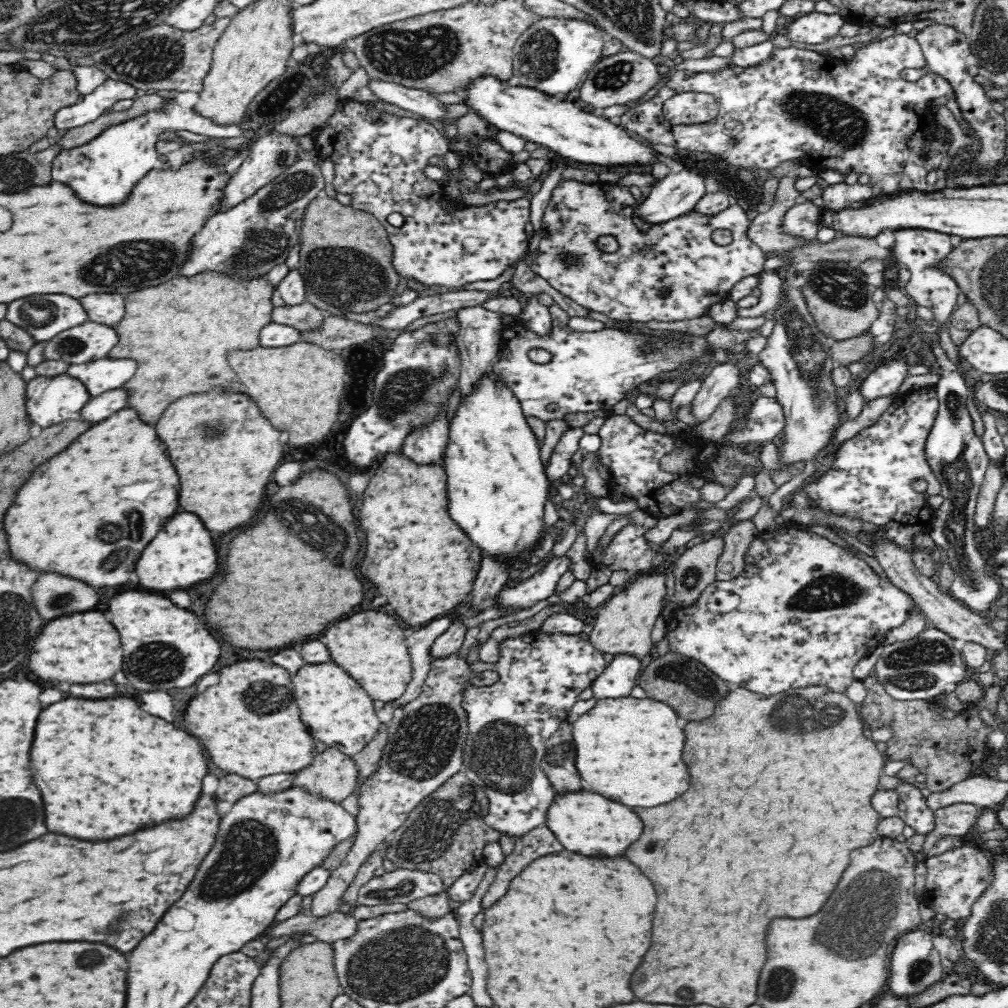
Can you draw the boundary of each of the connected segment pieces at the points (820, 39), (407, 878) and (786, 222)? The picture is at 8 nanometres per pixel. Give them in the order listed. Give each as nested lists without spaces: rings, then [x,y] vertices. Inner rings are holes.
[[[816,11],[807,15],[796,17],[786,28],[783,36],[788,41],[806,43],[806,44],[822,44],[830,38],[833,38],[842,28],[844,19],[837,14],[823,14]]]
[[[396,868],[382,876],[374,876],[359,889],[357,905],[408,904],[412,900],[443,892],[440,876],[432,872]]]
[[[812,201],[791,203],[783,216],[783,229],[788,234],[795,234],[802,238],[816,238],[822,228],[822,219],[823,209],[818,208]]]

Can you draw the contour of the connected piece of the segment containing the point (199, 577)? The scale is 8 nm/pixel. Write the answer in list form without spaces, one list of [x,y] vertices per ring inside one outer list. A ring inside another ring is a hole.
[[[180,512],[172,516],[172,520],[168,520],[158,532],[158,536],[144,548],[142,558],[136,564],[136,574],[140,578],[140,586],[154,592],[164,592],[164,590],[188,588],[196,582],[208,580],[216,572],[216,568],[218,568],[218,556],[210,532],[196,514]]]

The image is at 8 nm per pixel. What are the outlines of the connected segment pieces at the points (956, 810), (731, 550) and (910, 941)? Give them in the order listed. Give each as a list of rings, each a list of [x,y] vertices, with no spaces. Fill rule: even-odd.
[[[954,803],[935,810],[935,828],[925,838],[924,852],[928,852],[937,840],[949,836],[964,836],[972,828],[982,811],[975,804]]]
[[[751,520],[740,521],[722,536],[724,550],[716,565],[715,580],[725,581],[737,577],[746,566],[745,554],[756,536]]]
[[[918,930],[915,932],[908,932],[902,935],[893,949],[890,970],[890,990],[896,996],[912,996],[922,992],[924,988],[928,988],[930,984],[935,984],[946,974],[942,970],[942,957],[935,949],[933,943],[934,936],[928,932]]]

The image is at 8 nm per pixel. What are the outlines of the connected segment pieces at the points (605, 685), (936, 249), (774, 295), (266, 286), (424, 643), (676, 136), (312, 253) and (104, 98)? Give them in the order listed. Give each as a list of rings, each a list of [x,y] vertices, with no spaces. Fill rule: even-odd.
[[[614,654],[613,660],[592,683],[594,698],[616,699],[628,696],[637,685],[642,661],[633,654]]]
[[[906,228],[906,230],[894,230],[893,233],[896,238],[891,249],[896,255],[895,258],[900,260],[900,262],[904,262],[911,272],[911,279],[906,284],[906,292],[908,292],[909,298],[914,299],[915,304],[929,308],[933,313],[933,320],[939,326],[943,326],[940,329],[939,345],[944,349],[946,357],[956,365],[956,371],[960,373],[960,377],[966,382],[967,373],[962,365],[959,346],[954,344],[950,333],[946,329],[948,318],[950,318],[954,308],[956,308],[956,298],[958,298],[960,289],[957,282],[939,266],[946,258],[946,255],[952,252],[950,235],[924,228]]]
[[[764,270],[756,274],[756,277],[758,277],[756,286],[761,290],[759,302],[752,308],[736,306],[736,318],[756,318],[764,314],[769,315],[770,311],[779,306],[782,280],[778,272]]]
[[[202,272],[198,276],[190,276],[190,278],[182,278],[178,276],[174,280],[169,280],[159,284],[158,286],[144,288],[142,290],[130,293],[130,296],[124,296],[126,298],[126,312],[113,327],[118,333],[118,344],[107,354],[111,358],[132,358],[138,362],[138,370],[136,374],[132,376],[132,380],[125,384],[122,388],[130,392],[130,408],[136,408],[142,416],[142,420],[146,420],[146,424],[156,424],[160,420],[160,416],[164,414],[164,410],[174,404],[175,400],[182,397],[200,394],[208,391],[222,391],[225,388],[229,388],[234,380],[234,372],[228,372],[228,362],[226,362],[226,354],[230,350],[236,350],[236,348],[256,348],[260,345],[259,336],[260,330],[267,324],[272,322],[272,311],[276,308],[272,303],[272,295],[276,286],[272,285],[268,279],[264,276],[252,276],[252,278],[234,278],[231,274],[224,274],[223,272]]]
[[[438,616],[423,625],[423,627],[410,630],[410,634],[406,638],[406,644],[411,656],[413,675],[405,688],[404,694],[395,700],[398,707],[402,706],[402,704],[408,704],[408,702],[412,702],[414,698],[420,696],[422,685],[430,672],[431,663],[433,662],[431,656],[432,645],[436,638],[450,628],[451,624],[452,620],[448,619],[448,617]]]
[[[900,33],[878,42],[872,42],[872,44],[858,45],[856,46],[855,55],[850,60],[837,59],[832,54],[825,55],[808,50],[798,50],[798,48],[792,47],[772,47],[772,50],[772,55],[766,60],[762,60],[760,64],[752,64],[744,67],[732,64],[712,72],[677,70],[673,72],[666,86],[664,86],[656,96],[629,109],[628,112],[621,117],[621,124],[632,135],[644,142],[650,142],[652,146],[654,144],[664,144],[664,146],[674,146],[674,148],[681,151],[709,152],[712,155],[720,154],[721,157],[725,158],[726,162],[734,166],[734,168],[744,168],[751,171],[763,169],[769,172],[777,166],[780,166],[782,162],[792,160],[797,162],[799,166],[802,165],[810,168],[814,174],[819,174],[819,172],[823,170],[833,170],[840,173],[844,179],[851,172],[858,173],[858,176],[867,174],[870,177],[871,186],[875,188],[874,192],[880,196],[891,197],[907,193],[908,191],[920,191],[920,193],[931,192],[927,184],[926,176],[931,170],[940,168],[942,162],[948,158],[948,150],[950,150],[953,142],[953,138],[941,138],[941,136],[935,134],[939,125],[936,123],[936,110],[934,110],[935,106],[932,105],[932,101],[940,96],[951,96],[952,88],[950,88],[950,83],[940,77],[940,75],[928,74],[920,78],[917,82],[906,81],[902,78],[900,72],[902,72],[904,68],[924,68],[924,64],[926,64],[924,56],[922,55],[922,48],[916,38],[910,38],[908,34]],[[692,91],[714,95],[719,104],[718,116],[713,121],[691,125],[673,125],[663,120],[661,107],[664,101],[668,100],[671,96]]]
[[[318,196],[307,206],[301,238],[298,269],[305,284],[305,302],[312,303],[327,316],[344,317],[348,312],[370,313],[400,296],[398,284],[401,275],[393,265],[393,247],[388,231],[370,212],[342,205],[339,199]]]
[[[106,79],[94,92],[82,95],[76,104],[58,109],[55,126],[63,131],[94,122],[119,100],[137,98],[137,88],[122,81]]]

